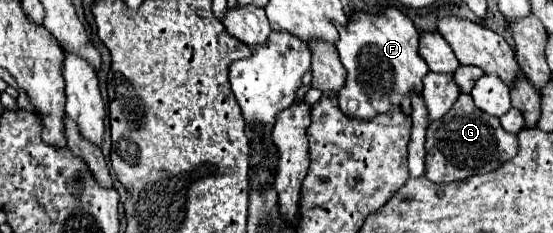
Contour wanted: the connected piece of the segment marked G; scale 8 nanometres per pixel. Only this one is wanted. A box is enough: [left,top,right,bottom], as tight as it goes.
[426,95,518,183]

